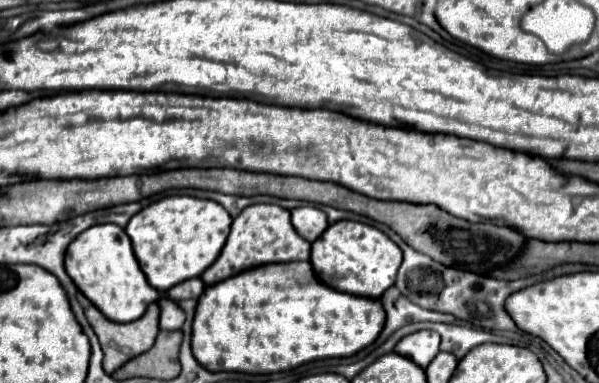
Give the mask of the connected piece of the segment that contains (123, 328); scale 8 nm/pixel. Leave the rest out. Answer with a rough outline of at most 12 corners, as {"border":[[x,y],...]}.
{"border":[[151,304],[143,318],[111,322],[95,306],[85,316],[101,348],[149,348]]}

